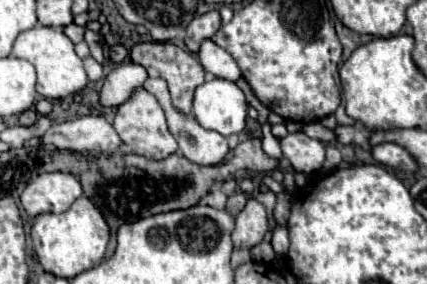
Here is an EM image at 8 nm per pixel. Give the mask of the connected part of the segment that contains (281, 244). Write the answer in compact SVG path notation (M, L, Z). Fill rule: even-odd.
M277 227L273 231L273 239L271 239L271 245L275 249L275 253L279 257L285 257L287 255L287 249L289 249L289 239L287 239L287 227Z

